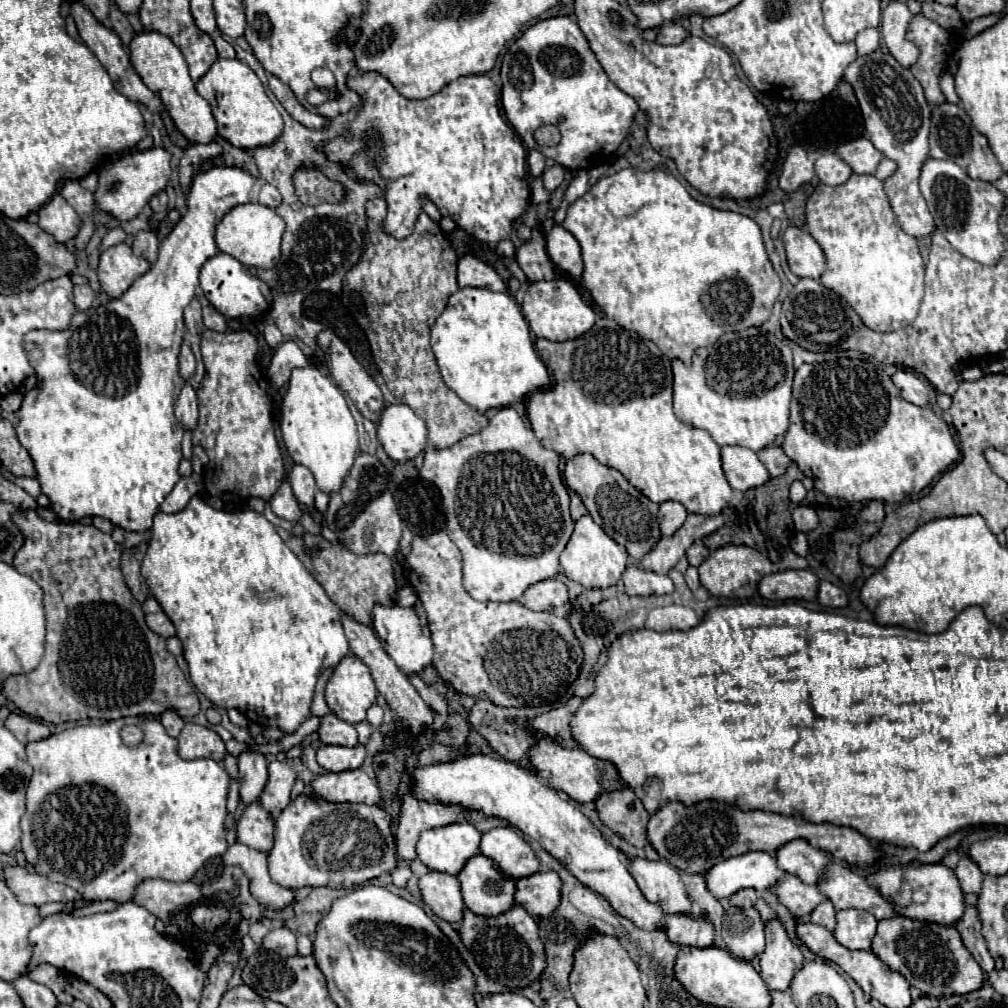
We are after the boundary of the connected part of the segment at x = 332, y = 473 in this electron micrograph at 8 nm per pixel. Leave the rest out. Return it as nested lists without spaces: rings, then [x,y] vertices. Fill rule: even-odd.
[[[308,365],[305,368],[295,368],[289,380],[289,388],[281,406],[281,436],[285,442],[285,448],[289,456],[295,460],[295,464],[301,464],[309,468],[317,480],[317,488],[325,494],[339,492],[343,488],[343,482],[353,466],[353,460],[357,456],[359,438],[357,438],[357,424],[351,416],[343,392],[331,382],[329,374],[323,374],[317,365]]]

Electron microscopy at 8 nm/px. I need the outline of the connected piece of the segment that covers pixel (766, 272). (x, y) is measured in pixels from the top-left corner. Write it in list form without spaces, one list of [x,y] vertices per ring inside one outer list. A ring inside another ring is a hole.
[[[625,168],[619,170],[613,176],[601,178],[585,196],[581,196],[575,204],[569,206],[567,210],[567,218],[563,222],[563,226],[579,240],[581,244],[581,252],[583,252],[583,276],[581,282],[583,286],[591,292],[593,300],[597,302],[597,306],[615,322],[619,322],[619,326],[623,326],[625,330],[637,332],[641,338],[651,340],[659,346],[659,350],[673,358],[683,360],[685,364],[691,364],[691,356],[697,348],[701,346],[711,346],[713,342],[717,342],[725,332],[741,332],[747,330],[751,326],[761,326],[773,310],[773,304],[779,296],[781,290],[781,280],[777,276],[777,272],[771,266],[771,260],[767,256],[765,244],[763,244],[763,236],[761,236],[761,228],[759,224],[745,216],[745,214],[737,214],[731,210],[717,210],[713,206],[707,206],[703,202],[697,202],[695,198],[689,196],[689,192],[685,190],[685,186],[669,172],[663,170],[649,170],[643,172],[639,168]]]

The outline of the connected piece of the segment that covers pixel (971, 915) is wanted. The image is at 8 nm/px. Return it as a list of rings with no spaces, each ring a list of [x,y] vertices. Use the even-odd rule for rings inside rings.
[[[967,906],[965,916],[955,924],[955,928],[959,930],[963,944],[967,946],[967,950],[973,954],[973,958],[979,962],[979,966],[985,972],[993,970],[993,956],[987,950],[987,942],[981,934],[981,920],[979,920],[979,912],[975,906]]]

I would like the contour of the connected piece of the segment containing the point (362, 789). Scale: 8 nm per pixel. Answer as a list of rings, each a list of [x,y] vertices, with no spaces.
[[[363,770],[327,772],[313,782],[315,796],[329,802],[363,802],[377,804],[381,798],[379,784],[375,778],[367,776]]]

